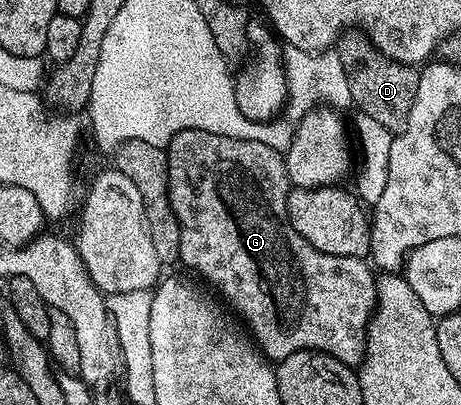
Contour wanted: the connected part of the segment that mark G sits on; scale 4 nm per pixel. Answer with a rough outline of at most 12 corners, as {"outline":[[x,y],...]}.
{"outline":[[180,129],[178,261],[277,363],[361,366],[375,270],[292,227],[285,156]]}

